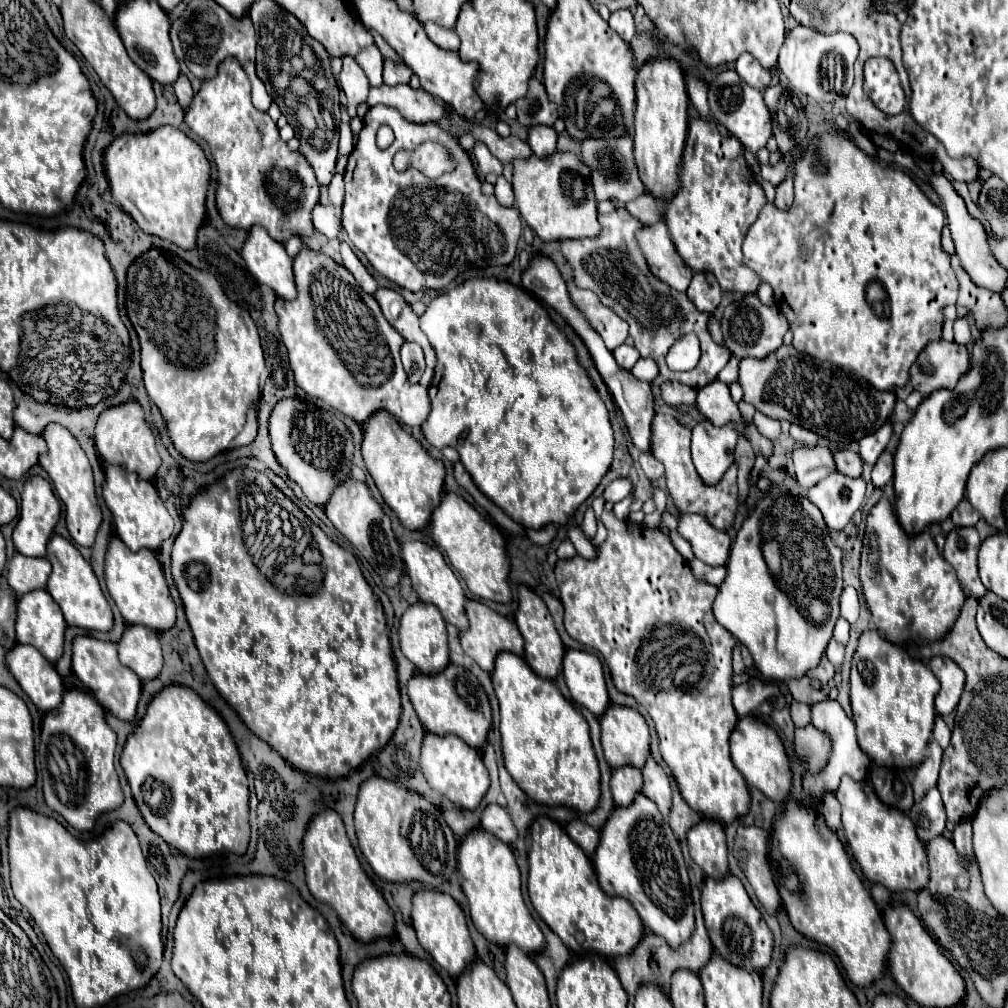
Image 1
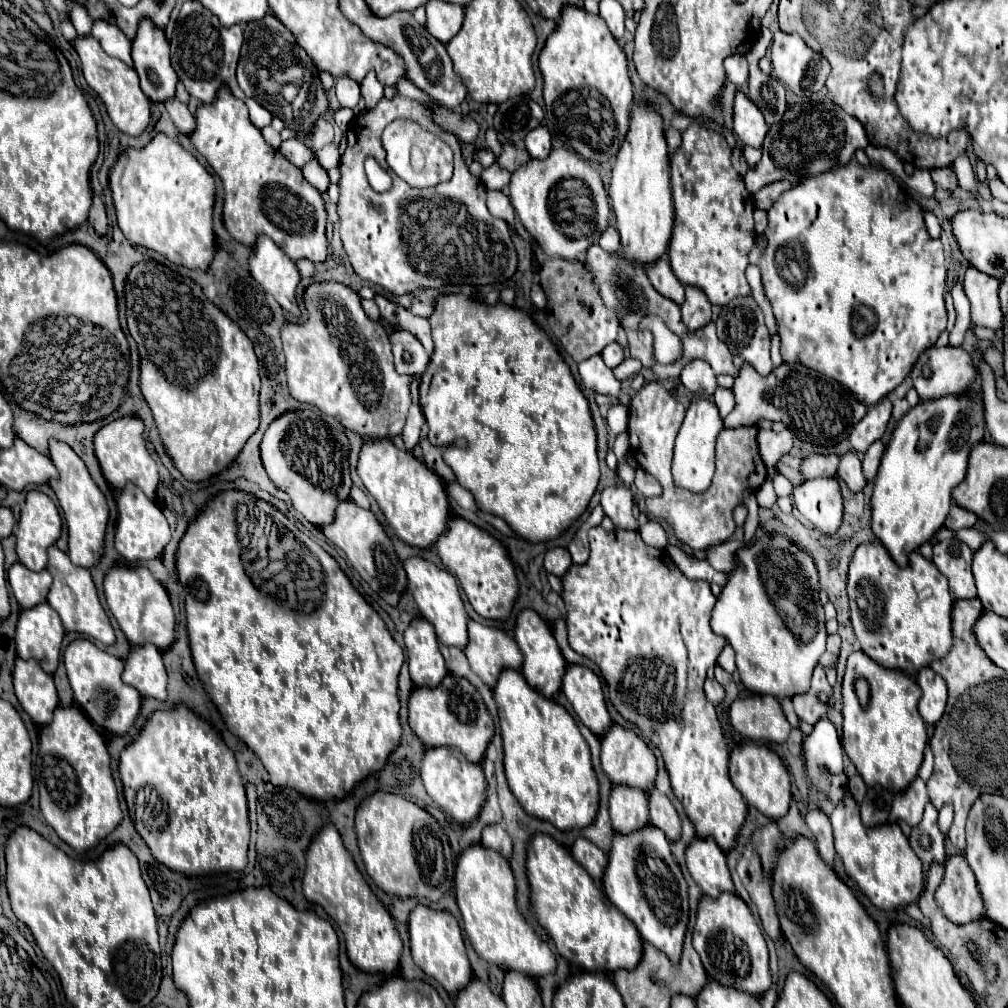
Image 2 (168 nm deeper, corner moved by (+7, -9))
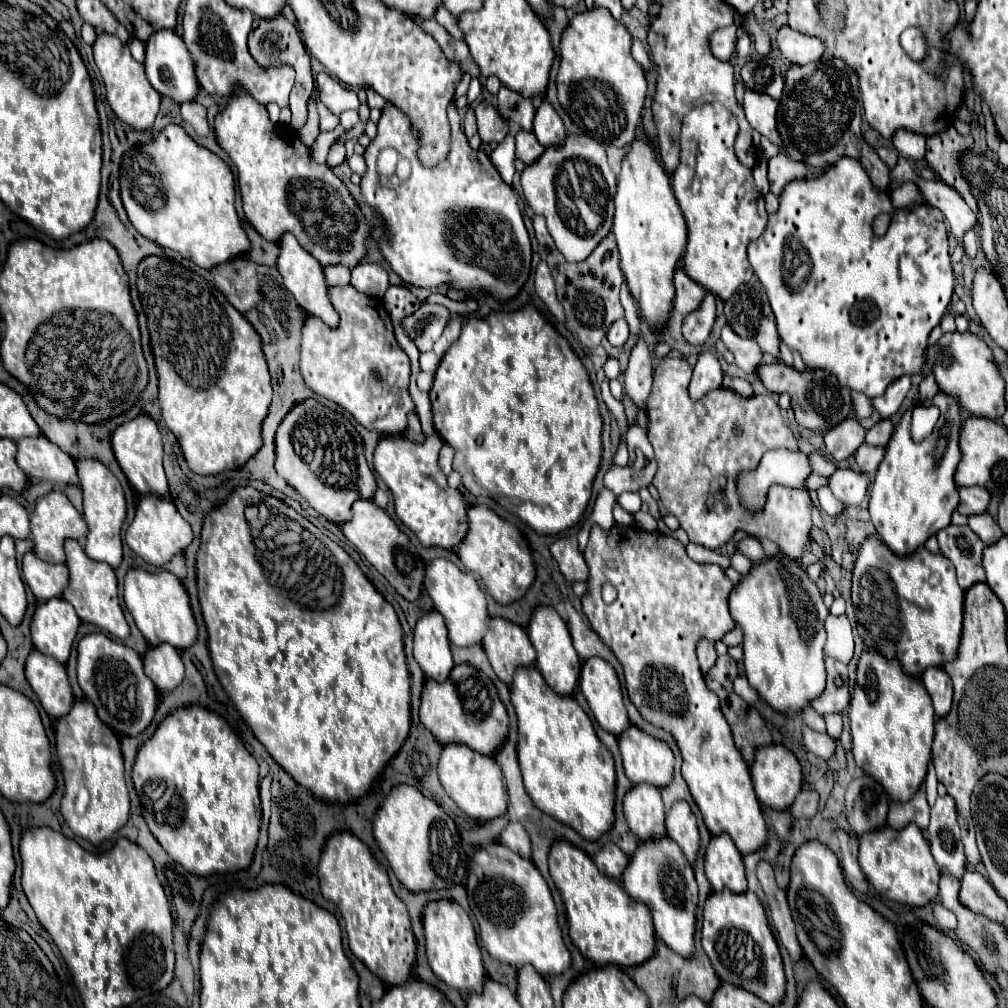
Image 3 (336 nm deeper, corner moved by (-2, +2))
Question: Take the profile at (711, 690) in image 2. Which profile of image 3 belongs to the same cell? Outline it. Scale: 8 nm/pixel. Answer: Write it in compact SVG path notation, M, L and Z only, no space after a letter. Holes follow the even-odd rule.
M700 641L700 645L698 645L698 661L700 661L700 667L702 667L704 673L708 673L714 667L716 659L718 659L718 655L714 651L712 641Z

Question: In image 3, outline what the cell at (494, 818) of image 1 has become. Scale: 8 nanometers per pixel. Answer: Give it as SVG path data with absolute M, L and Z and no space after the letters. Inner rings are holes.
M510 821L500 833L500 841L520 857L530 857L530 839L524 827L520 827L520 823Z

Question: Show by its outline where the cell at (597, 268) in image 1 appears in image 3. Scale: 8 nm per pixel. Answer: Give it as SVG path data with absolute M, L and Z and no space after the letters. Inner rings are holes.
M730 325L722 327L722 335L720 335L722 343L734 353L736 357L736 365L744 371L744 373L754 373L754 369L762 363L762 351L758 347L756 341L752 339L742 339L740 335L736 335L732 331Z

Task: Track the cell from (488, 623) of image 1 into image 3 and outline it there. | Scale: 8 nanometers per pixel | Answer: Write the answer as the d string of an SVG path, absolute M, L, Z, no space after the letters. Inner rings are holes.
M490 617L482 647L492 669L506 685L512 683L516 667L532 665L536 661L536 653L526 629L502 617Z

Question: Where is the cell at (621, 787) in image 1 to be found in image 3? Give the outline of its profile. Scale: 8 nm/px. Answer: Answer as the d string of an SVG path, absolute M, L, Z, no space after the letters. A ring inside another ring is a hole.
M648 783L628 789L628 795L624 797L624 817L638 839L664 835L666 827L660 789L648 787Z

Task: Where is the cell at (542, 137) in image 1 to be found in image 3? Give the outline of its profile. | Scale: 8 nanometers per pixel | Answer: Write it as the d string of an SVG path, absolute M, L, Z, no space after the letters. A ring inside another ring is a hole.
M542 103L538 107L538 111L536 111L536 117L534 117L534 135L536 135L536 139L544 147L560 145L566 139L566 131L564 131L562 119L558 117L558 113L548 103Z

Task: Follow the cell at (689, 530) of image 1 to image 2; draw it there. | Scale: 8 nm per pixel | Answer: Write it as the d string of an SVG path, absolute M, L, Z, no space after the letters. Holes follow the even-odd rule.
M725 542L725 544L719 544L715 548L711 548L707 552L707 560L709 564L719 570L719 572L725 572L725 574L731 574L733 568L735 568L735 554L739 548L743 548L745 544L743 542Z

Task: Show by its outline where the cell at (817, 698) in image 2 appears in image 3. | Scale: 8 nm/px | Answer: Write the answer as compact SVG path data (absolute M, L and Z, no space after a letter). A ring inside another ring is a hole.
M826 657L826 673L828 673L826 689L810 705L820 715L826 715L826 713L842 713L848 707L848 701L850 701L848 669L840 661Z

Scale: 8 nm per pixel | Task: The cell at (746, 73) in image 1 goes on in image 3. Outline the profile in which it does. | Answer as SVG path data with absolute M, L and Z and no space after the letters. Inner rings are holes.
M724 27L724 29L718 29L714 35L712 35L712 53L718 57L718 59L724 59L724 61L730 61L732 57L736 57L736 31L738 27Z

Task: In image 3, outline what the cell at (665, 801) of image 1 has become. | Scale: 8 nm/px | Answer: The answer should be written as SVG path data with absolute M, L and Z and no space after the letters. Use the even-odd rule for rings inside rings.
M674 803L674 807L666 813L666 833L678 843L686 859L694 863L700 845L700 835L696 827L696 817L692 815L688 803Z

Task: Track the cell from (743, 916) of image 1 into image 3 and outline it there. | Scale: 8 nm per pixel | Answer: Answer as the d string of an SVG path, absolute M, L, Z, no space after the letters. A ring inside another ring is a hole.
M722 891L722 893L712 893L706 899L702 947L722 981L738 985L758 995L772 1007L780 1005L786 987L782 957L774 941L774 935L768 927L764 907L752 891L744 891L744 893Z

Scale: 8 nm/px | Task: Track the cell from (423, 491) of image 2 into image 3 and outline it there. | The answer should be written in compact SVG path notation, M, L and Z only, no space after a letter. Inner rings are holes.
M386 435L386 437L380 439L378 447L374 449L374 469L376 469L376 473L382 477L382 481L386 483L386 487L394 495L398 519L408 529L412 529L416 533L420 543L426 545L426 547L436 545L436 547L444 547L444 549L454 549L460 543L460 539L464 539L466 529L468 529L468 521L466 521L468 503L464 503L460 491L450 489L446 477L442 475L442 471L438 467L440 447L442 447L440 437L428 437L424 443L412 443L404 435Z

